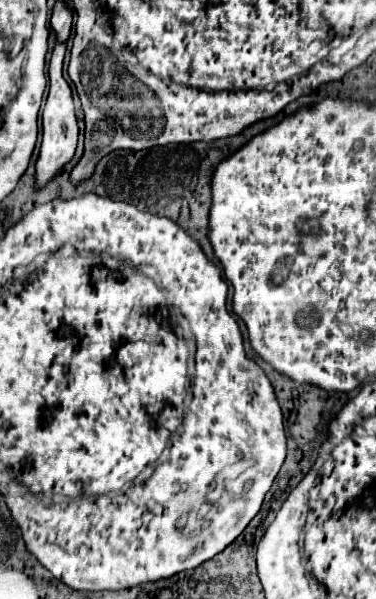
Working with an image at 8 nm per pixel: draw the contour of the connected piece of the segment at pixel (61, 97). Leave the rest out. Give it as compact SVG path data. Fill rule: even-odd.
M55 44L49 60L49 94L43 108L43 142L41 142L39 158L35 162L37 190L43 190L57 176L57 170L61 170L61 166L69 164L75 158L75 148L77 148L79 128L77 128L71 88L63 78L63 56L65 56L65 44Z

